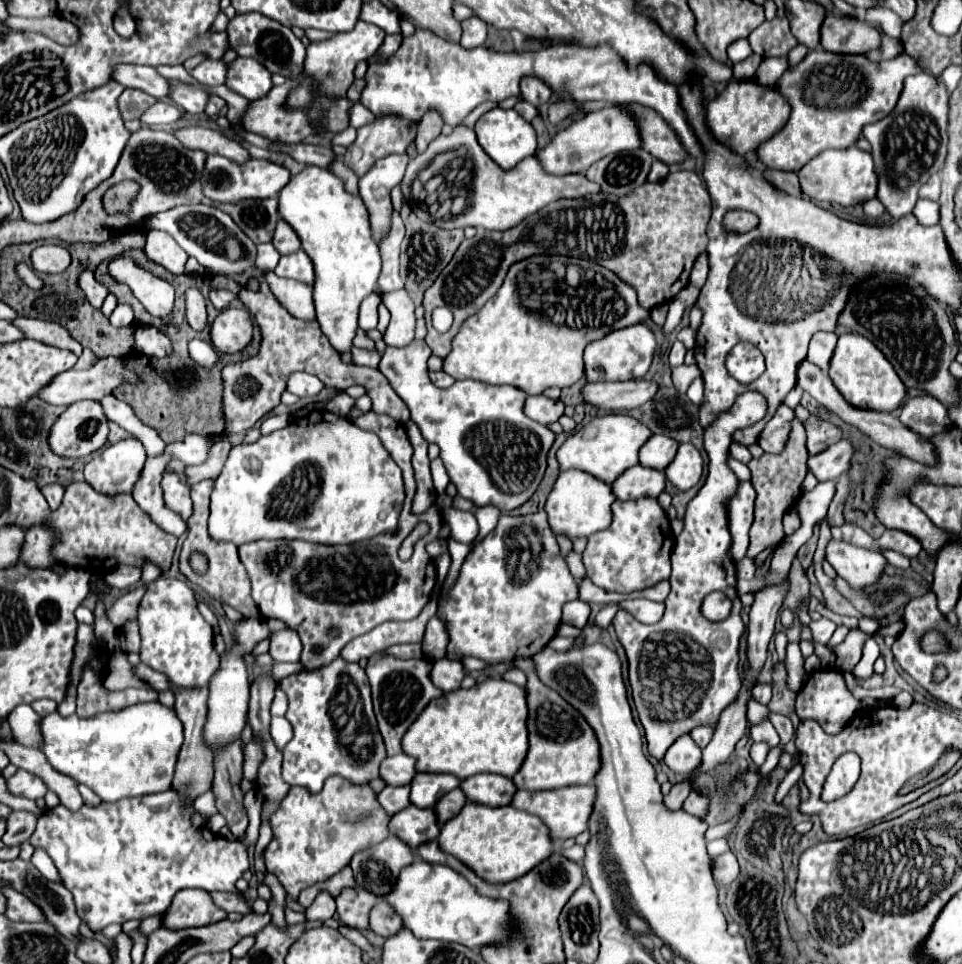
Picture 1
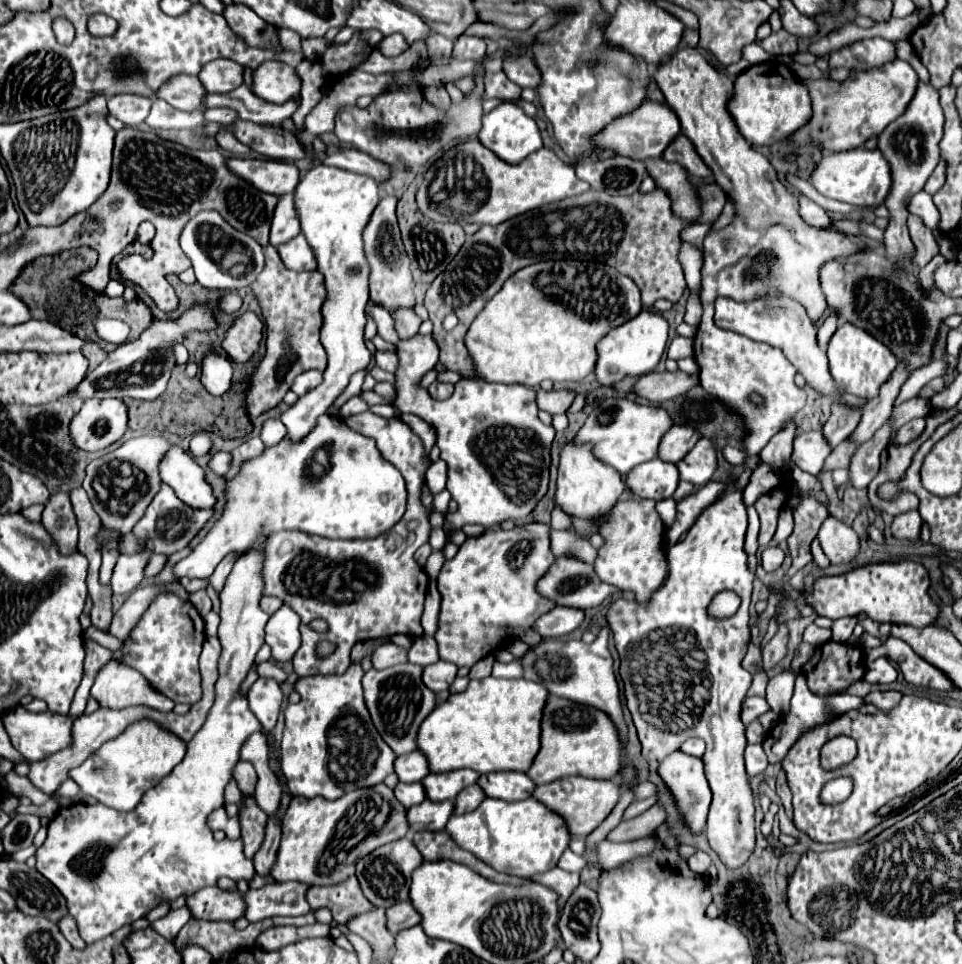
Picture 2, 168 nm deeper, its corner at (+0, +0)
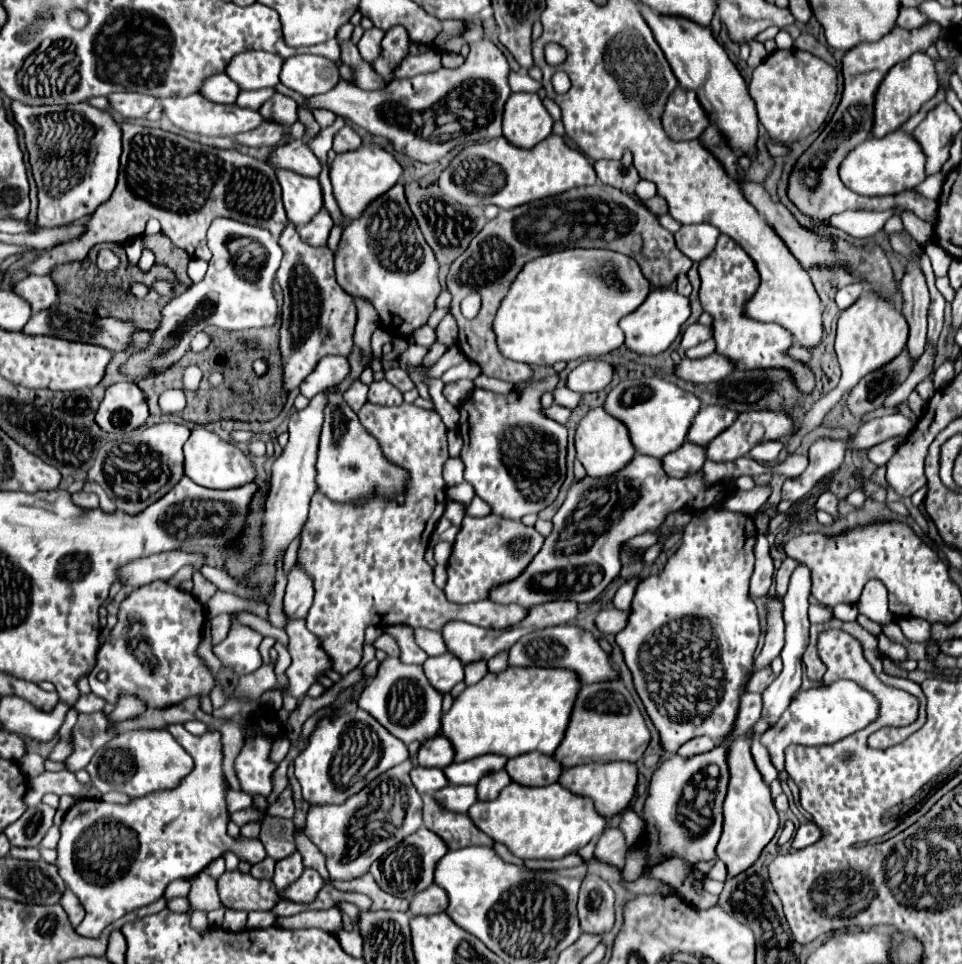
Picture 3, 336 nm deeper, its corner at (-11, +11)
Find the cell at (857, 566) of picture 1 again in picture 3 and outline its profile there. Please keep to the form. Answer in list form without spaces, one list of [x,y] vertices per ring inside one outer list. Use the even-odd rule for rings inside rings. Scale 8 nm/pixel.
[[[822,492],[822,494],[818,496],[818,500],[816,500],[816,508],[818,508],[818,510],[824,510],[824,512],[830,512],[832,516],[838,516],[838,512],[836,512],[836,502],[838,502],[838,498],[836,498],[832,492]]]

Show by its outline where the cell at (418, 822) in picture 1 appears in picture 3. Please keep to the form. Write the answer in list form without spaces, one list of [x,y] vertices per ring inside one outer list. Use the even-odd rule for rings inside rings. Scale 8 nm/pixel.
[[[452,784],[438,790],[434,796],[436,796],[436,800],[440,800],[440,804],[444,804],[444,808],[448,808],[452,812],[468,812],[468,808],[478,800],[476,788],[452,786]]]

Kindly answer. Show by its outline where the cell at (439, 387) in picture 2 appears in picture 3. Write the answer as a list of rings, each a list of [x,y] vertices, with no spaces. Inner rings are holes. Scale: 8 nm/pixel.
[[[456,382],[456,384],[448,384],[444,388],[444,396],[452,406],[460,406],[464,400],[468,400],[472,390],[474,390],[472,382]]]

